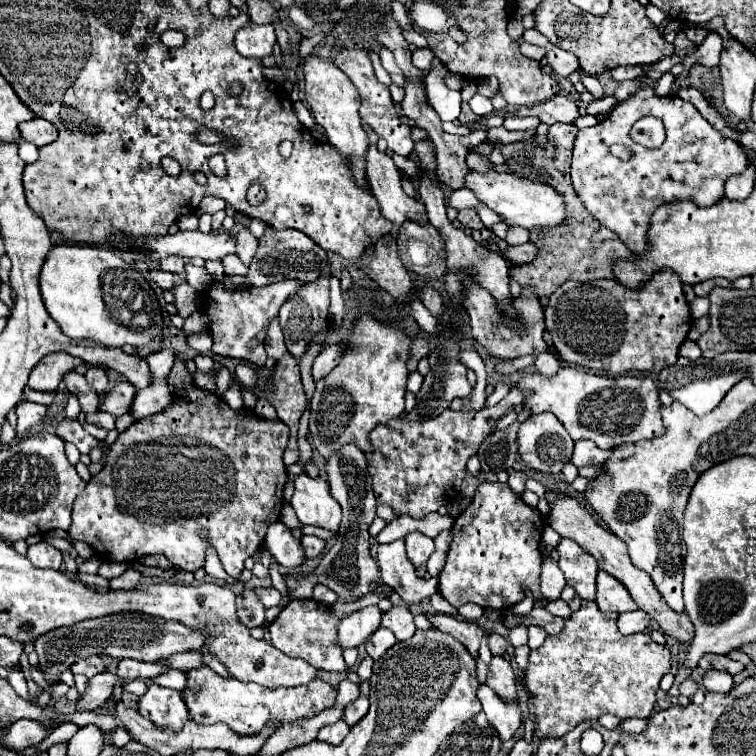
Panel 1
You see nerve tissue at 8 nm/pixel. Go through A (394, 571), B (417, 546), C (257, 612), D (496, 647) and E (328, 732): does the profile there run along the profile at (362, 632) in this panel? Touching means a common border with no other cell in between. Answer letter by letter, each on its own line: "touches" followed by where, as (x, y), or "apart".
A: apart
B: apart
C: apart
D: apart
E: apart

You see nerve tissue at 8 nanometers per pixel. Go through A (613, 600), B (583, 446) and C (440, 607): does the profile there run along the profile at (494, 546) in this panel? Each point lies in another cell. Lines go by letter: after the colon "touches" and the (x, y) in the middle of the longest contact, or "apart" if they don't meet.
A: apart
B: apart
C: touches (446, 600)

